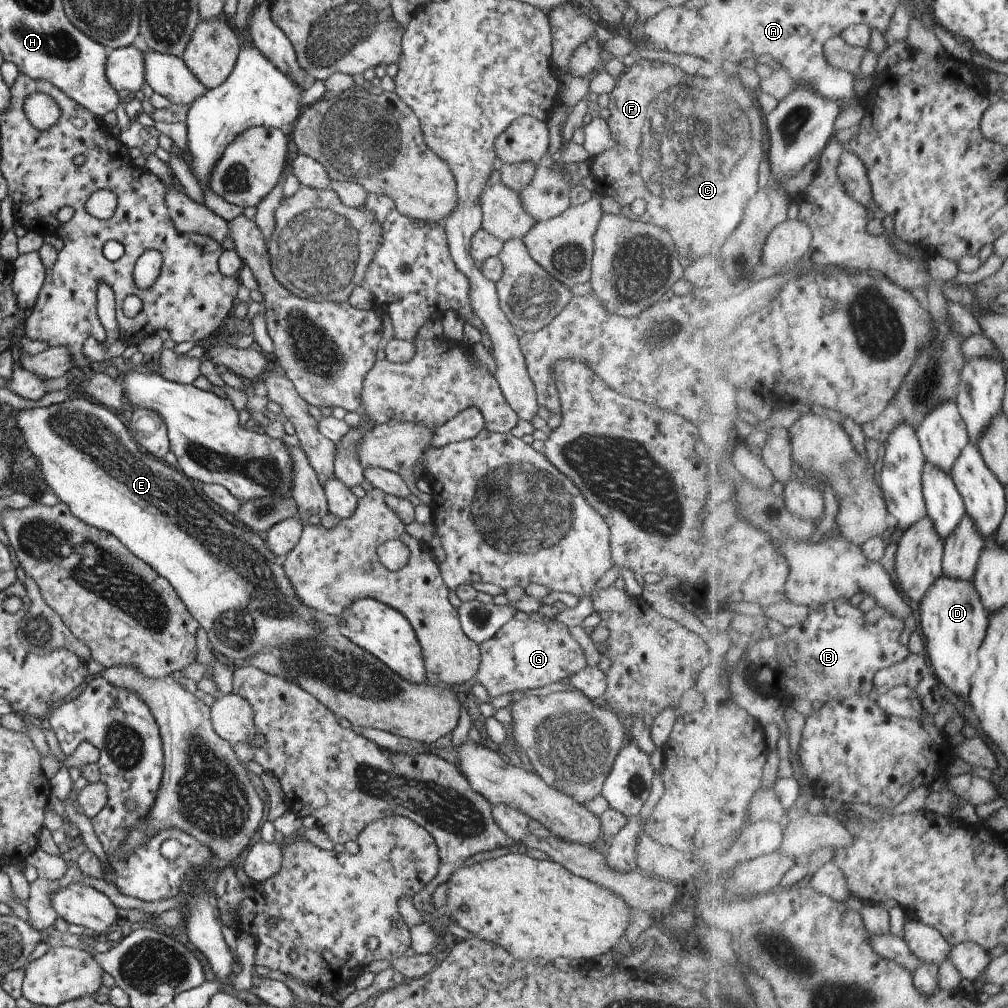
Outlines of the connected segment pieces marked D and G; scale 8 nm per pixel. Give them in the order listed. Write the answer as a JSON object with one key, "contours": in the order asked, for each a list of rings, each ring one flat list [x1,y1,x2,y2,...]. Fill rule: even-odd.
{"contours":[[[939,576,919,604,920,626,926,638,930,662,940,682,959,696,969,696,973,676,979,670,977,652,987,636,989,612,977,592,974,580]],[[511,619,489,640,478,644,478,649,480,661,474,674,475,682,479,682,484,696,489,698,509,692,547,687,548,684,567,679,588,666,583,650,569,634,569,628,563,623,547,619,540,621]]]}

